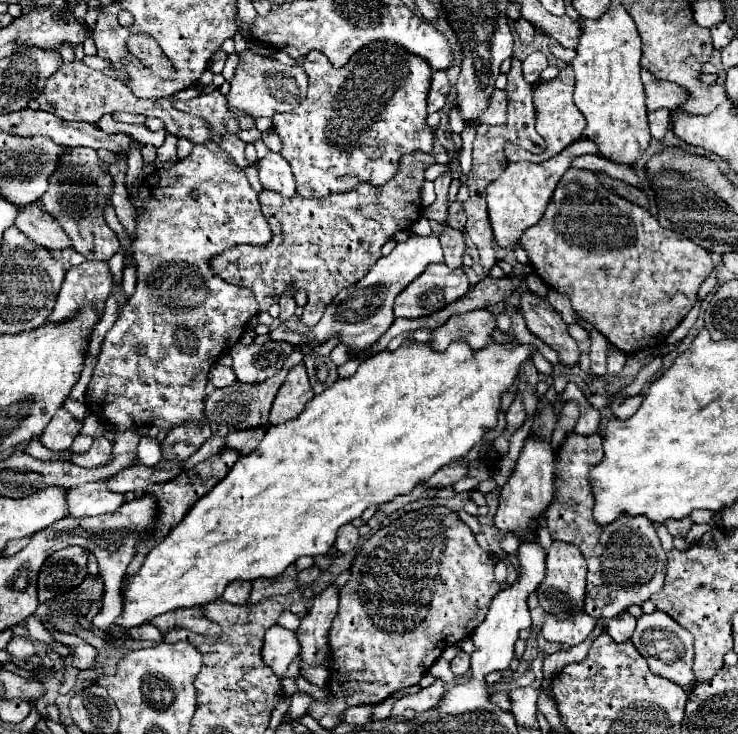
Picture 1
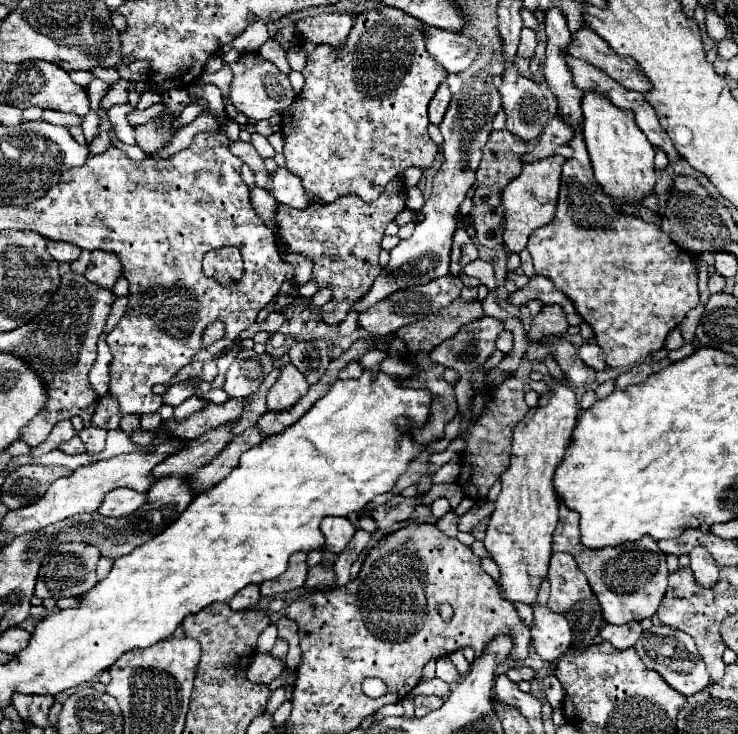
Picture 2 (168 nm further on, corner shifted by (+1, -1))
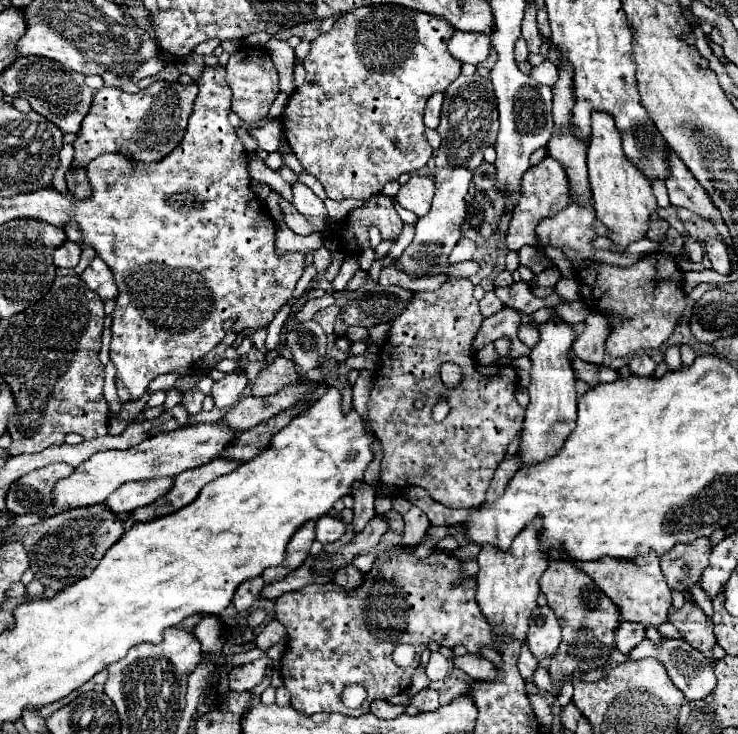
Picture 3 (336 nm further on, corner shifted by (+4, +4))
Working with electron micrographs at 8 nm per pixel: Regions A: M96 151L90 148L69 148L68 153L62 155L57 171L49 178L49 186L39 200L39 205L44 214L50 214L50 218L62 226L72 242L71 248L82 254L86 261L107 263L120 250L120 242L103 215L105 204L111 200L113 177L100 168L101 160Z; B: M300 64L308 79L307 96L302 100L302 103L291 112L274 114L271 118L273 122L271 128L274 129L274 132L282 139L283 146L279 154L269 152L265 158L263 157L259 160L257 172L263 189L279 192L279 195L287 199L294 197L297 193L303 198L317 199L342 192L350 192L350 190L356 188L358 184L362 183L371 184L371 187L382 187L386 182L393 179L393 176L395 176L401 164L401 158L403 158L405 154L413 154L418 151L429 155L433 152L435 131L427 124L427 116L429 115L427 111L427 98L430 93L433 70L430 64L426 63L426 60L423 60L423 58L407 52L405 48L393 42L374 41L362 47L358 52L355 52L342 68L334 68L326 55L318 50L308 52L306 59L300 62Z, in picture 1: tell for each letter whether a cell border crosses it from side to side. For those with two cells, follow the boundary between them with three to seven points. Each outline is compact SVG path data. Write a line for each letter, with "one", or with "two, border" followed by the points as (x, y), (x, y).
A: one
B: two, border (279, 154), (287, 161), (291, 169), (297, 192)

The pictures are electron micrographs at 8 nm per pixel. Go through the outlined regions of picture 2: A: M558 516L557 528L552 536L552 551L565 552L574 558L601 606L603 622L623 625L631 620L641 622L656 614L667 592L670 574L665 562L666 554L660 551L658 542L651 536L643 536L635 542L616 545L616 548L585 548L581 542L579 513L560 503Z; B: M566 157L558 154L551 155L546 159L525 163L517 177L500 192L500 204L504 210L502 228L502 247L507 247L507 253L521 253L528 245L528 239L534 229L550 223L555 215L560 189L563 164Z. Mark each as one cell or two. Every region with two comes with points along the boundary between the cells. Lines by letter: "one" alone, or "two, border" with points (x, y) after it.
A: one
B: one

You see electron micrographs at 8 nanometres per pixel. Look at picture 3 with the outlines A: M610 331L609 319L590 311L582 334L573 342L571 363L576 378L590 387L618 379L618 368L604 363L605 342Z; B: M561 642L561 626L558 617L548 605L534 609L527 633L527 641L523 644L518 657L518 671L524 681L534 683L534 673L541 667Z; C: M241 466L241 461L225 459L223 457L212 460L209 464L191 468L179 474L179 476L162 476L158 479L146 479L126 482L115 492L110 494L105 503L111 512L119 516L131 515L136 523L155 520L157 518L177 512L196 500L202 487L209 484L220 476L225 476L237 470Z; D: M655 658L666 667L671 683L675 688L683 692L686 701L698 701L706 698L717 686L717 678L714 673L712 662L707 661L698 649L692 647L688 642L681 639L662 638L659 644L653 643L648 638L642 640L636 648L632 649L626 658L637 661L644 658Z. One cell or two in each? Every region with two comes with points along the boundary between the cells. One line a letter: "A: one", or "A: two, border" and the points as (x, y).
A: two, border (572, 357), (580, 357), (585, 361), (604, 365)
B: two, border (526, 642), (529, 651), (542, 662)
C: two, border (175, 477), (173, 485), (165, 493), (146, 505), (136, 507), (130, 514)
D: one

